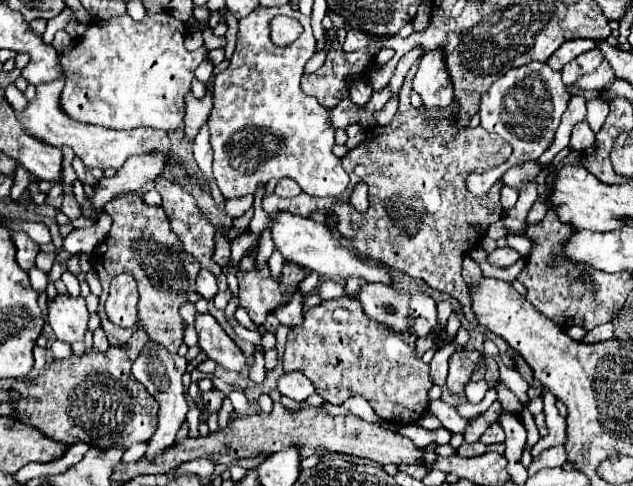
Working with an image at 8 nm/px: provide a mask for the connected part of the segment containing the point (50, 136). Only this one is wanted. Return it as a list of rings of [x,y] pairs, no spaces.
[[[64,79],[52,81],[38,85],[36,99],[28,103],[28,109],[24,117],[20,117],[20,123],[24,125],[24,131],[34,135],[36,139],[44,139],[46,143],[54,147],[68,145],[74,149],[74,153],[84,161],[86,167],[98,167],[98,169],[120,169],[128,157],[132,155],[148,155],[148,153],[162,153],[168,159],[174,159],[172,145],[166,133],[160,133],[158,129],[130,129],[130,131],[116,131],[116,129],[106,129],[100,125],[90,125],[76,121],[66,115],[66,111],[60,105],[60,93],[64,89]]]

